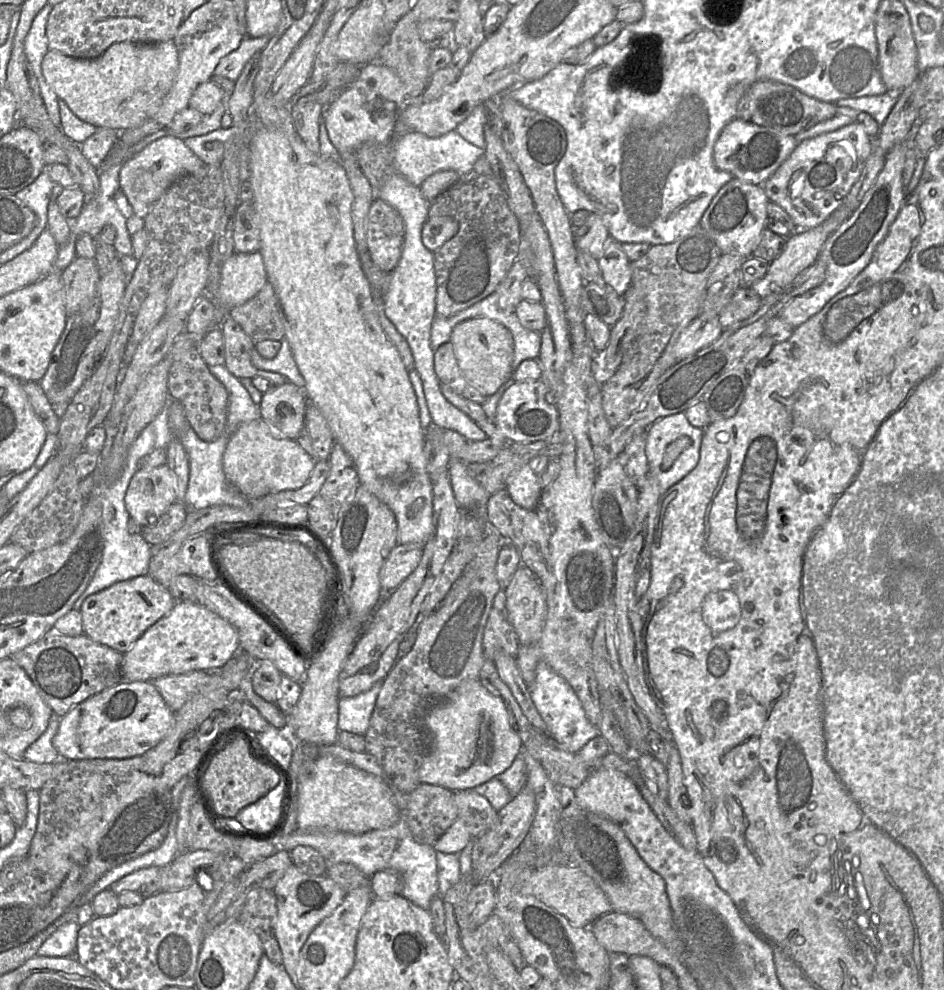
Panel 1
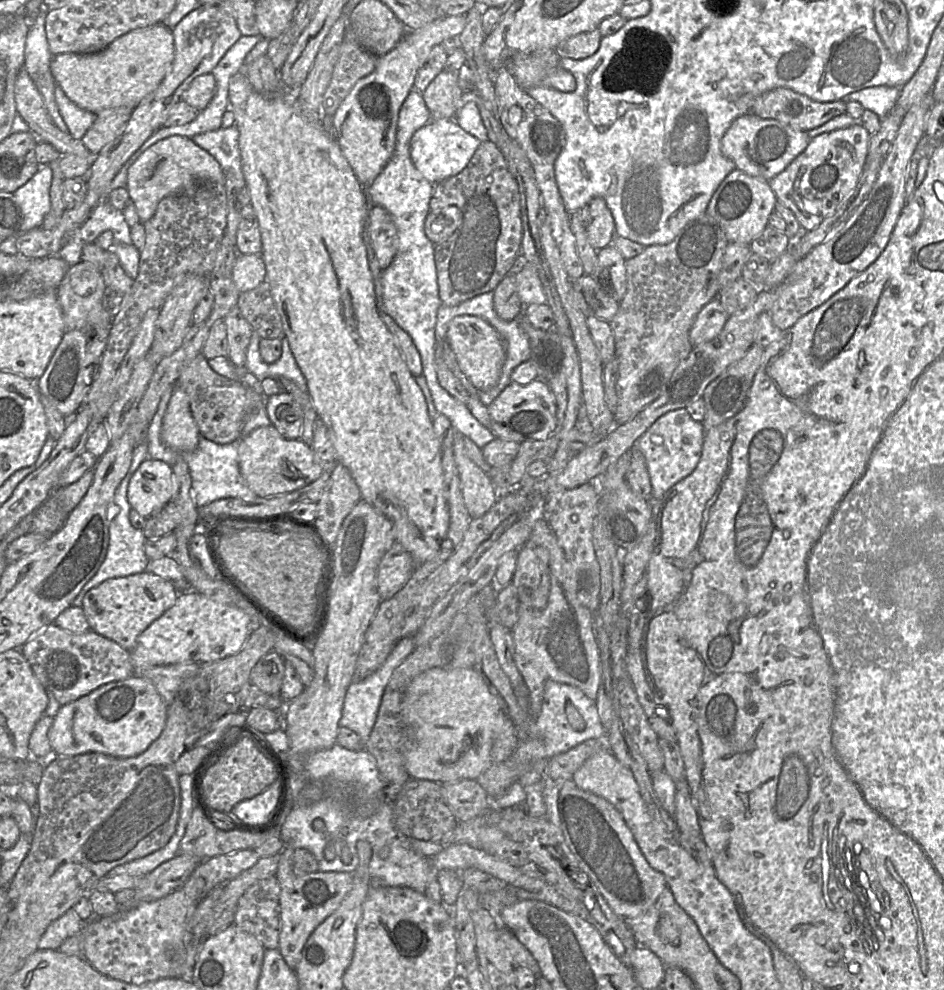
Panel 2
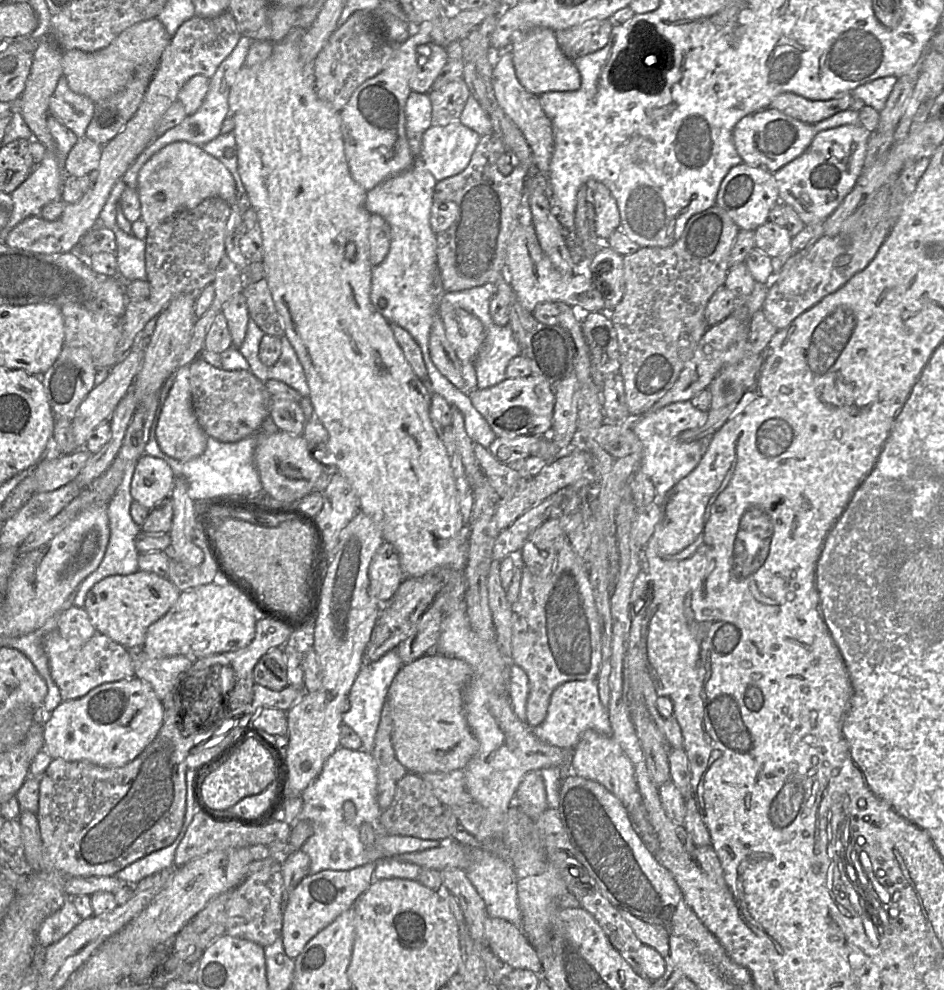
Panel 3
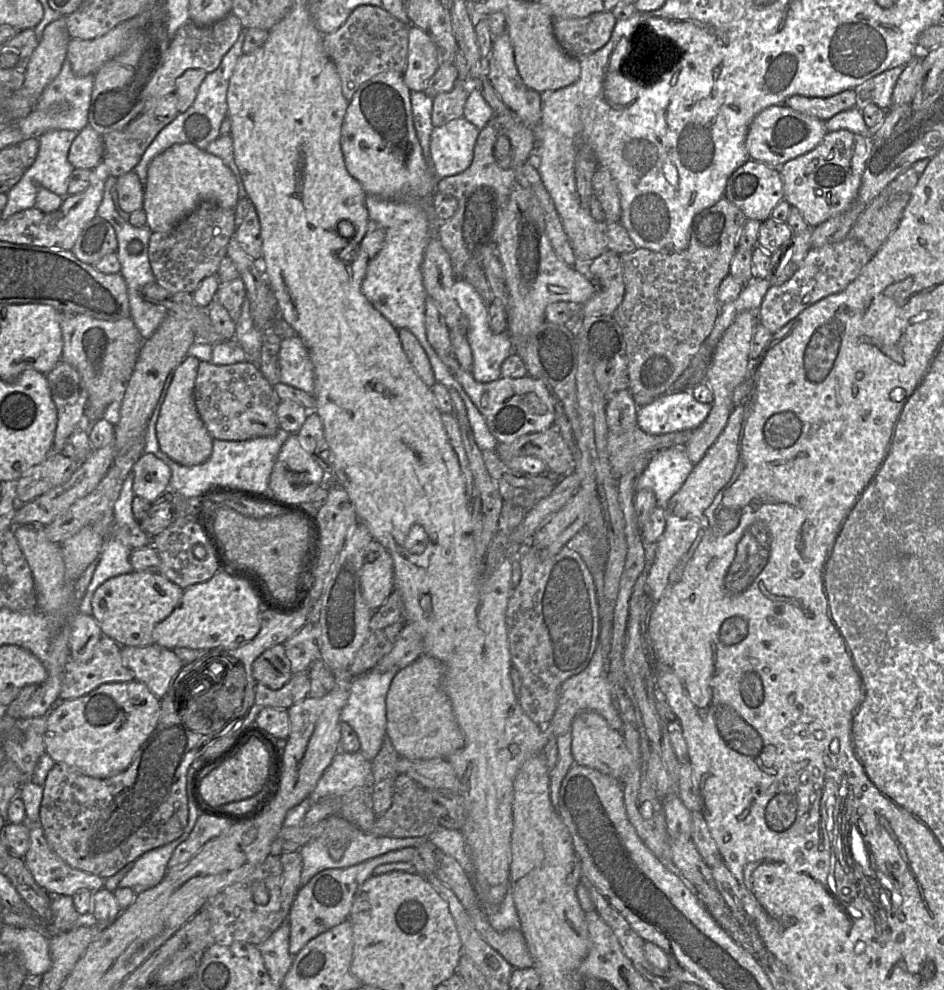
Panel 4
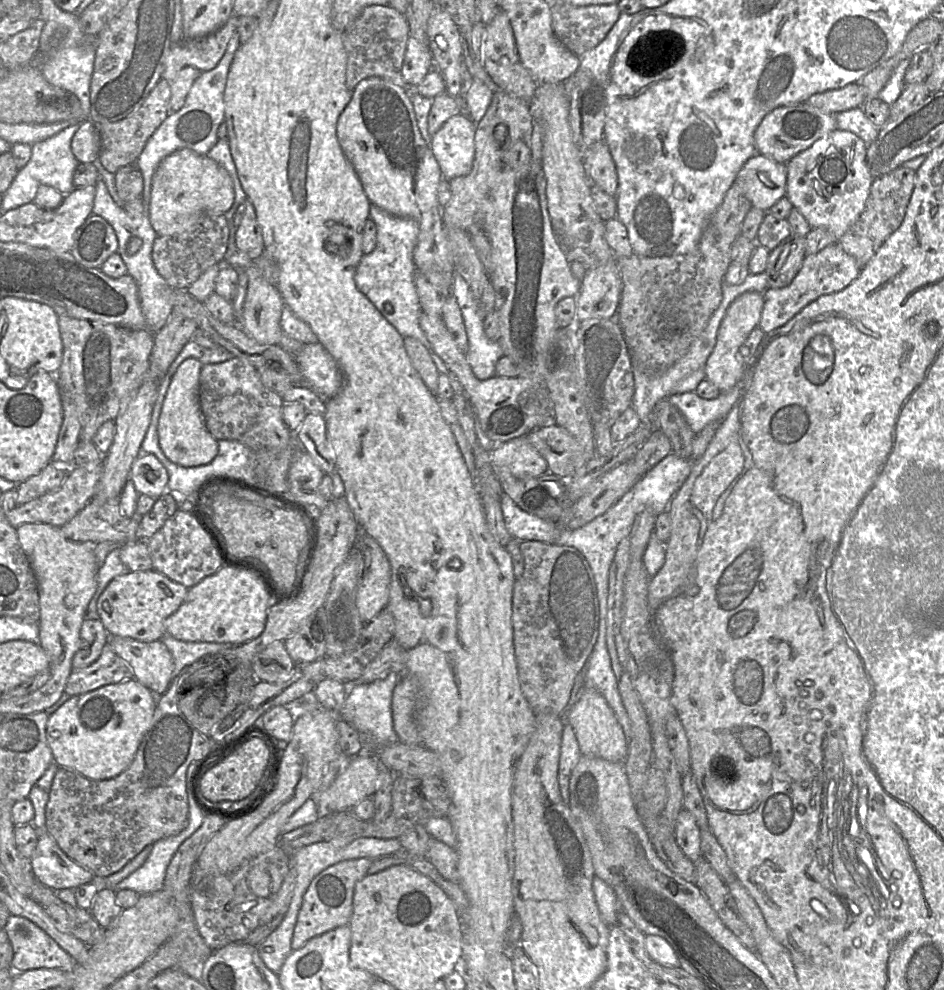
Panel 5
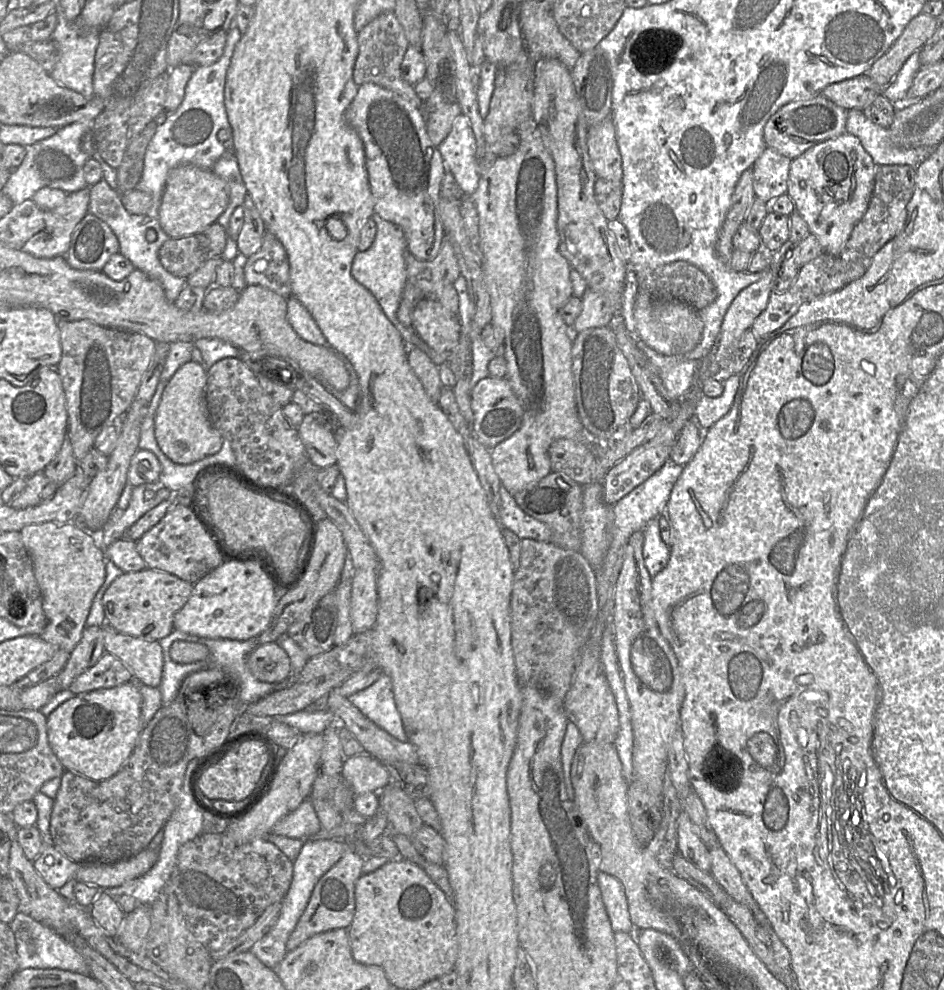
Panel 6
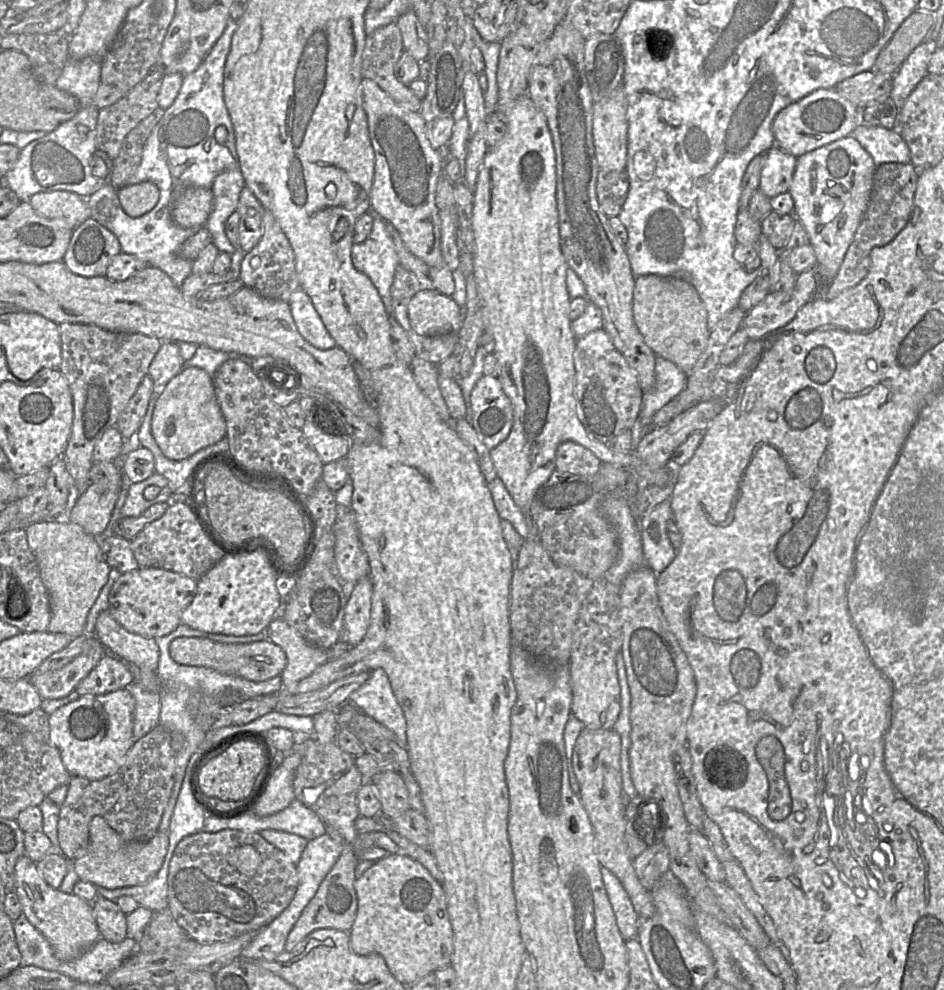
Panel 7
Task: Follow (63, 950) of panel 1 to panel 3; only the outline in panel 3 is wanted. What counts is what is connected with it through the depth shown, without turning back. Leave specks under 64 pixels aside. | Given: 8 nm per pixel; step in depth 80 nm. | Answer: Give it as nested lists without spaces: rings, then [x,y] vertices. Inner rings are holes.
[[[68,897],[63,906],[41,924],[37,932],[37,943],[41,948],[46,949],[58,942],[83,920],[71,898]]]

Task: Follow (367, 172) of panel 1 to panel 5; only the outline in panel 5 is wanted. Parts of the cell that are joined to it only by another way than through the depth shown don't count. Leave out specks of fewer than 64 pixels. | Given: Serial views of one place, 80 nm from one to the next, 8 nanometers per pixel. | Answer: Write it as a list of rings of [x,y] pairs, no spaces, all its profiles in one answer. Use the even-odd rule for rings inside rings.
[[[465,114],[449,118],[431,137],[430,147],[443,178],[470,173],[475,158],[476,123]]]

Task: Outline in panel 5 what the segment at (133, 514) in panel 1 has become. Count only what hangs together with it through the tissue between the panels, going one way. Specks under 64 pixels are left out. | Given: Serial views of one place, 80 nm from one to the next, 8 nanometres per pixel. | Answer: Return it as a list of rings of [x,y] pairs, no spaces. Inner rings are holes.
[[[140,454],[132,464],[130,478],[139,494],[153,499],[167,491],[168,472],[154,454]]]

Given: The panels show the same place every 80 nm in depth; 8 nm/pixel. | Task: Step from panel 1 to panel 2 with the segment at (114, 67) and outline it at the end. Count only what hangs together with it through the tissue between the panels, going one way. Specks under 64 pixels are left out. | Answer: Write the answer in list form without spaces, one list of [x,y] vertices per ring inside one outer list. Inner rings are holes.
[[[164,23],[137,28],[94,54],[62,53],[52,57],[50,71],[56,84],[79,108],[97,114],[106,108],[135,108],[169,72],[175,56],[172,30]]]

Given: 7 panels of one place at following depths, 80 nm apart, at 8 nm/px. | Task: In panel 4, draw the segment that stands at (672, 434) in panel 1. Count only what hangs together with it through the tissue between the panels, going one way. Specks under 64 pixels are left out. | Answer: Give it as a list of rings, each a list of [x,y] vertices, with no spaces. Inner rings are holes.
[[[689,389],[669,392],[638,408],[637,427],[650,435],[694,431],[711,409],[712,404],[698,402]],[[672,447],[654,453],[636,489],[649,489],[655,497],[657,506],[666,508],[670,498],[681,488],[694,468],[685,448]]]

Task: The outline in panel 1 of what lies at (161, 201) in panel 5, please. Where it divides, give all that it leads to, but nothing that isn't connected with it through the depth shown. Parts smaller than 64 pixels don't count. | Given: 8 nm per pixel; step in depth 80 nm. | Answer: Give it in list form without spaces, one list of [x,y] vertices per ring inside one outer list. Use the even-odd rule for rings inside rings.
[[[166,135],[151,142],[143,150],[128,159],[119,172],[120,189],[133,208],[134,214],[144,219],[153,204],[179,177],[194,173],[205,163],[184,143],[173,135]]]

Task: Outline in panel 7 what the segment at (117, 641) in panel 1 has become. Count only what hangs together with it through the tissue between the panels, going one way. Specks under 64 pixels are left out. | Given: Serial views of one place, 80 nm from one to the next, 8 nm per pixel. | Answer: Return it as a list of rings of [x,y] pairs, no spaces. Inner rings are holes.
[[[160,568],[123,573],[109,593],[109,612],[128,632],[146,638],[167,636],[182,623],[182,614],[197,593],[197,580]]]

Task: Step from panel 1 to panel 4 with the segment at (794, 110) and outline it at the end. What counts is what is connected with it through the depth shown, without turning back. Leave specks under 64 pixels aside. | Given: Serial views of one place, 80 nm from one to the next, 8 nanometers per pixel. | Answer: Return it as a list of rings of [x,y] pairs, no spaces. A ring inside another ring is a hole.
[[[848,89],[826,98],[794,95],[783,104],[803,114],[827,121],[832,116],[856,106],[856,91]]]

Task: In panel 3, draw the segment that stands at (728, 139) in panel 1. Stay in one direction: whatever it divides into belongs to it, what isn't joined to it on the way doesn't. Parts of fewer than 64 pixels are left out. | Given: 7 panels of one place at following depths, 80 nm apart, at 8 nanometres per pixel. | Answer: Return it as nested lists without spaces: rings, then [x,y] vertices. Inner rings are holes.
[[[767,107],[740,119],[733,129],[733,142],[742,163],[775,173],[803,154],[817,132],[814,126]]]

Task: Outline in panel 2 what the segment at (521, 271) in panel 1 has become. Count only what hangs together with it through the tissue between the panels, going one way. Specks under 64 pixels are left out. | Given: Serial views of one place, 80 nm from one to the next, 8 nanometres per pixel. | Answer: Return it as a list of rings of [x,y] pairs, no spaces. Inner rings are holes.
[[[512,272],[507,274],[493,292],[493,306],[496,314],[502,320],[514,320],[523,310],[517,292],[515,274]]]

